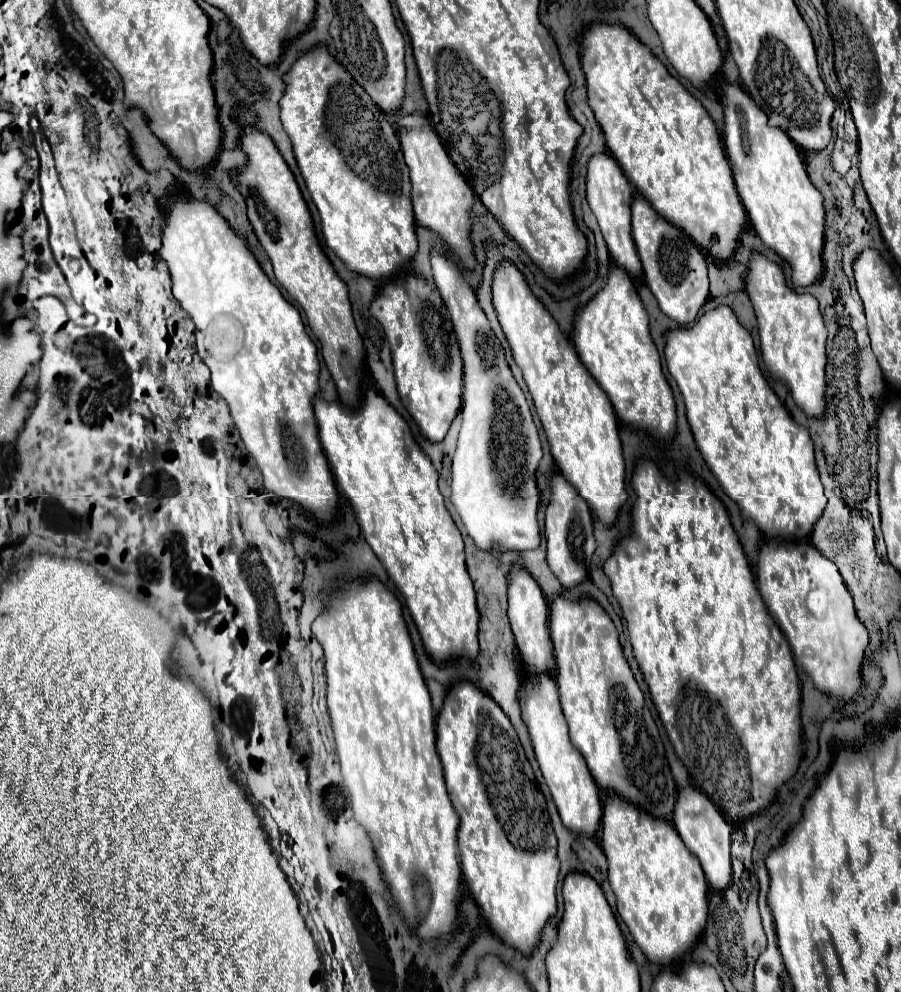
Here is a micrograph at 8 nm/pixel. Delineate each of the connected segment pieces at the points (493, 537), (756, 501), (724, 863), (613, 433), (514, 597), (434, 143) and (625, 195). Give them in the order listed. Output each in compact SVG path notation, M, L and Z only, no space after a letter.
M433 250L431 266L435 286L451 314L465 362L463 426L453 458L451 502L457 508L465 530L481 550L491 550L493 546L499 546L501 550L535 550L539 546L539 492L535 470L543 454L529 404L505 362L503 346L491 332L489 322L477 304L473 288L467 284L455 262L443 252Z
M719 306L705 312L689 328L667 332L665 358L669 374L675 378L683 394L687 406L687 420L695 436L697 448L709 470L719 480L725 494L741 508L743 518L753 520L767 538L809 536L813 524L821 518L827 504L815 466L813 442L809 438L809 432L795 424L785 406L779 402L773 388L763 378L753 338L739 324L735 312L729 306Z
M687 784L679 790L675 812L673 812L673 824L675 824L681 840L689 848L689 852L699 858L711 888L723 890L723 886L727 886L727 882L731 882L731 854L729 854L731 828L729 828L725 816L721 814L721 810L707 798L707 794L703 794L695 786Z
M503 260L499 264L499 268L495 270L493 306L497 312L497 320L503 328L503 334L509 340L509 346L513 350L513 358L523 372L523 378L529 388L529 394L533 398L537 416L539 416L543 430L547 434L557 470L579 490L579 494L585 498L585 502L597 514L597 518L603 524L611 526L617 518L619 508L627 500L627 490L625 490L625 464L623 464L623 454L621 454L617 416L615 416L615 410L613 410L607 394L591 378L587 368L581 364L577 350L571 346L567 336L559 330L559 324L553 320L553 316L547 312L547 308L539 302L539 298L531 292L529 284L523 278L523 274L519 272L519 268L509 260Z
M513 566L507 580L509 580L509 612L507 612L507 616L509 616L511 630L513 630L519 654L523 658L523 664L533 674L549 672L555 668L555 662L553 662L553 646L551 646L551 638L549 638L547 600L541 592L539 584L533 580L533 576L523 566Z
M409 114L401 116L395 120L397 130L399 130L399 140L401 140L401 150L405 156L405 164L411 172L411 200L413 200L413 212L415 220L419 226L425 226L439 234L447 246L461 258L461 262L467 268L475 266L473 258L473 246L469 242L469 212L473 206L473 190L453 166L443 142L435 134L435 128L423 114Z
M607 152L591 156L591 160L587 164L589 208L601 226L601 232L607 242L611 258L617 262L617 266L625 268L631 276L637 276L641 272L641 262L639 262L639 256L637 256L637 250L635 250L635 244L631 238L631 200L633 200L633 192L631 192L629 180L625 178L625 174L619 168L619 164L615 162L615 158Z

